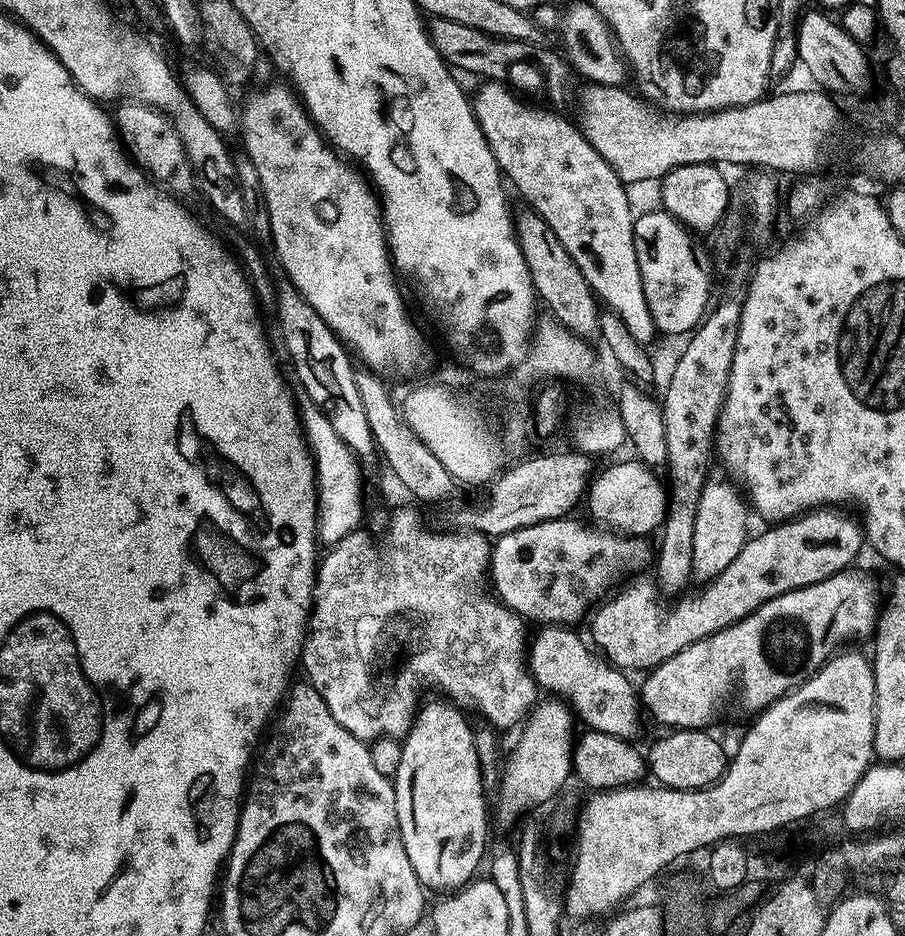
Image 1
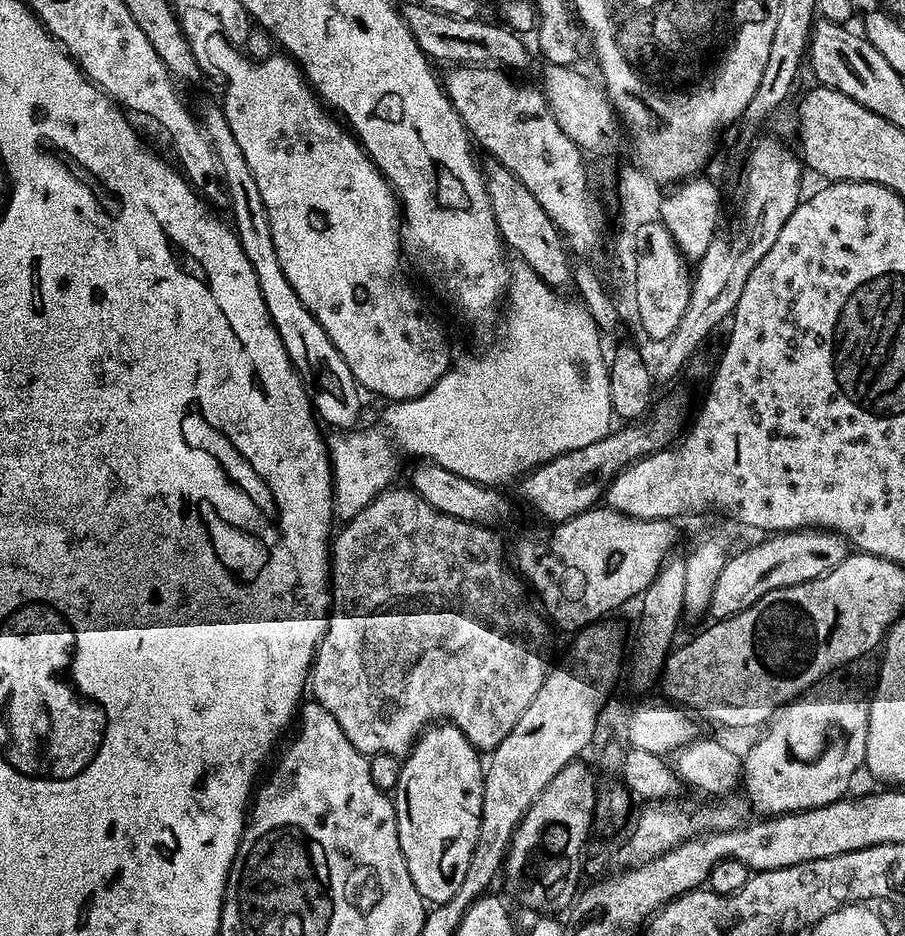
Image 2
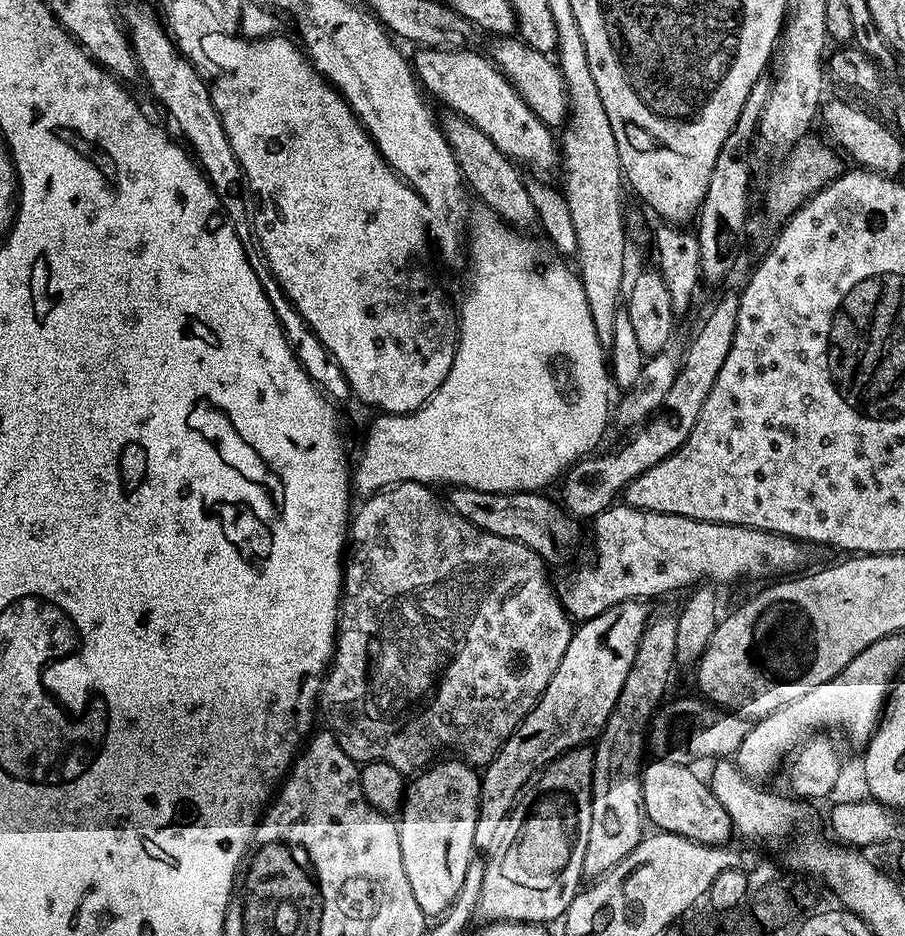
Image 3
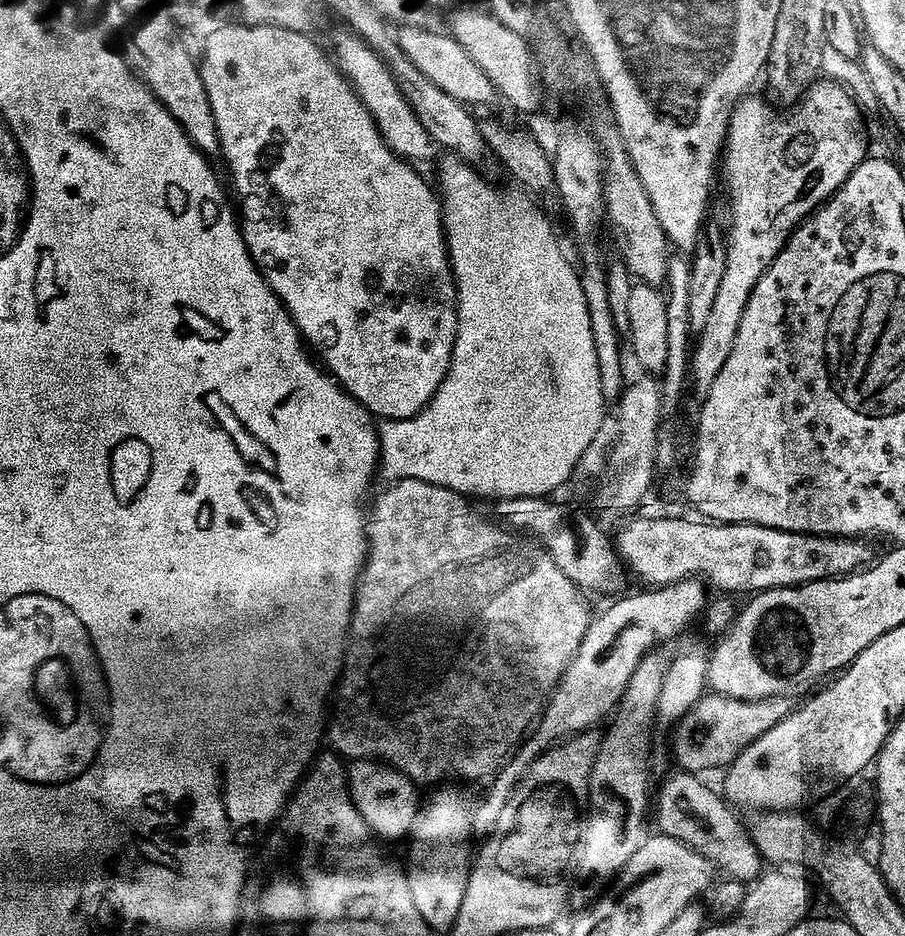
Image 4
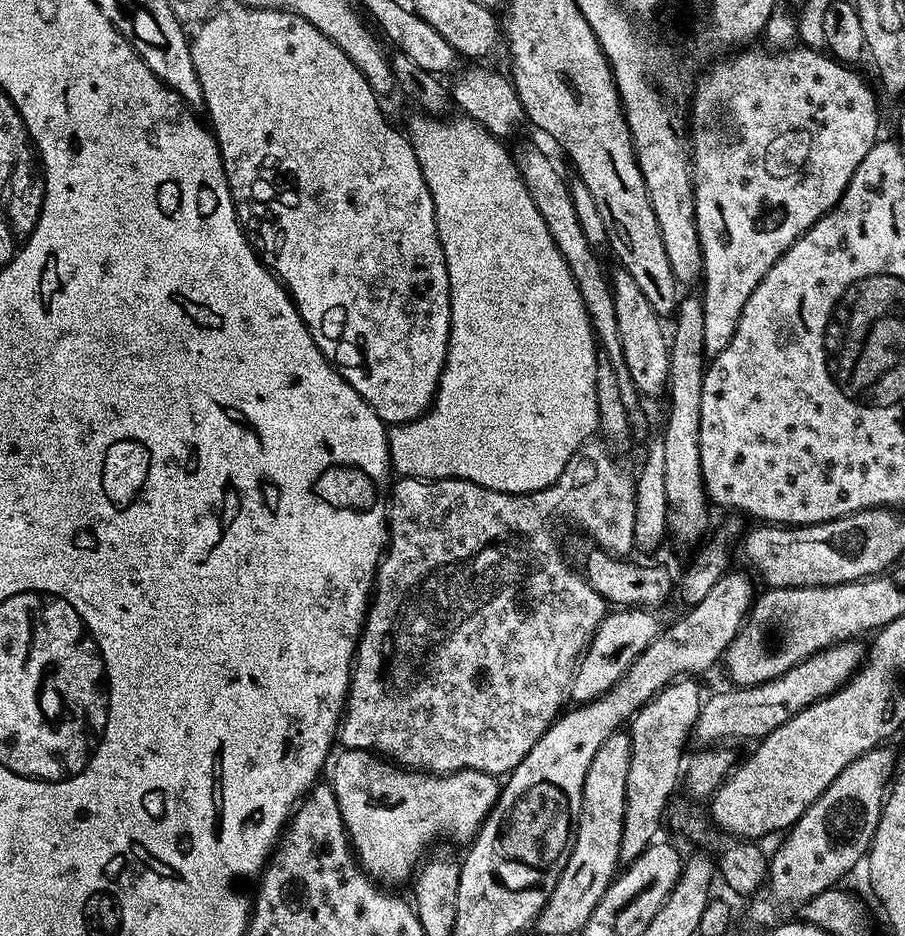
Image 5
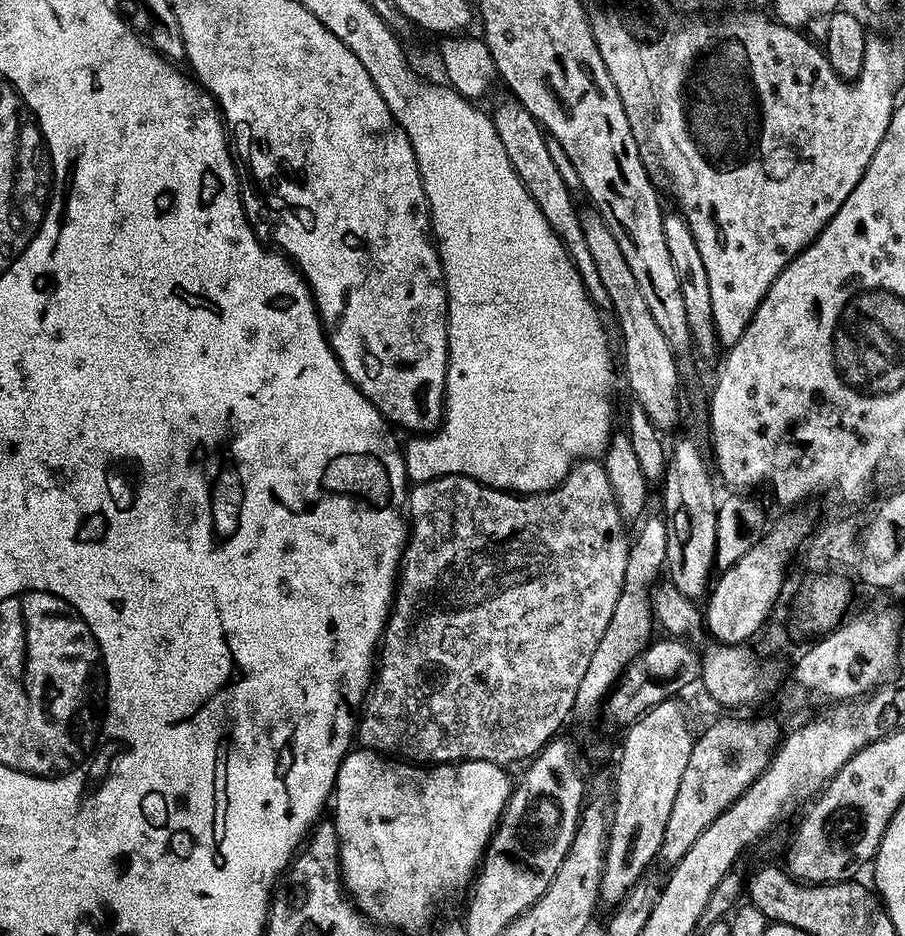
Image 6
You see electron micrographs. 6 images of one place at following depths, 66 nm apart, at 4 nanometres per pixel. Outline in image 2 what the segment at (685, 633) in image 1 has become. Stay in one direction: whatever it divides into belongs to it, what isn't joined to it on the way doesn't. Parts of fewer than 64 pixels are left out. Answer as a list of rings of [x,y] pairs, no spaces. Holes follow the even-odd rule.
[[[801,530],[769,535],[761,544],[752,544],[745,552],[729,555],[714,586],[710,616],[713,621],[728,620],[734,614],[754,606],[766,594],[802,582],[817,580],[834,570],[850,554],[850,545],[839,532]]]

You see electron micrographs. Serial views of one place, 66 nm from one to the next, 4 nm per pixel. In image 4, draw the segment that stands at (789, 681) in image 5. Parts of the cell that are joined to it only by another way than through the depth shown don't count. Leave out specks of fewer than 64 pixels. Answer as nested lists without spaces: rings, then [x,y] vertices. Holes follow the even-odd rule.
[[[709,691],[685,716],[675,721],[676,733],[672,736],[672,752],[681,769],[693,774],[704,774],[707,768],[720,768],[731,764],[734,758],[754,738],[766,734],[770,726],[778,726],[782,718],[786,718],[792,712],[794,701],[791,695],[771,696],[770,698],[758,698],[757,700],[739,700],[723,696],[720,692]]]

